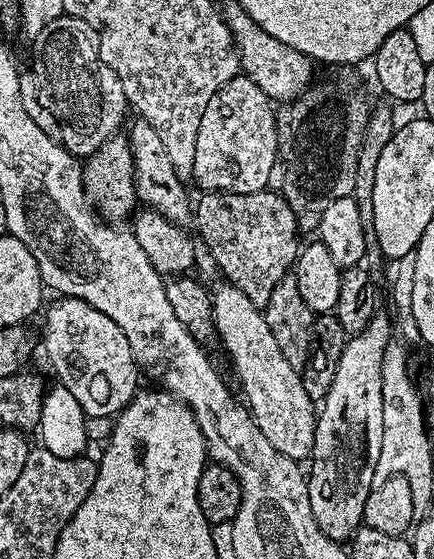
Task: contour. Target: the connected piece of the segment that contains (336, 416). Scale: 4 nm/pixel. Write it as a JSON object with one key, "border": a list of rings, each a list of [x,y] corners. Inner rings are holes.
{"border":[[[376,314],[372,318],[372,322],[368,322],[368,326],[358,336],[352,336],[347,339],[344,350],[340,354],[340,362],[336,366],[336,378],[332,378],[332,386],[328,390],[325,400],[321,401],[320,411],[317,413],[314,422],[314,441],[312,442],[312,450],[308,457],[308,502],[312,502],[312,518],[316,518],[316,526],[320,526],[320,530],[324,530],[324,534],[328,538],[339,542],[346,542],[353,537],[355,531],[363,527],[362,515],[364,514],[364,506],[368,502],[368,494],[371,488],[375,487],[374,475],[376,474],[376,462],[380,462],[380,446],[384,442],[384,420],[383,420],[383,398],[382,398],[382,358],[387,355],[388,347],[386,343],[390,340],[390,320],[382,314]]]}

